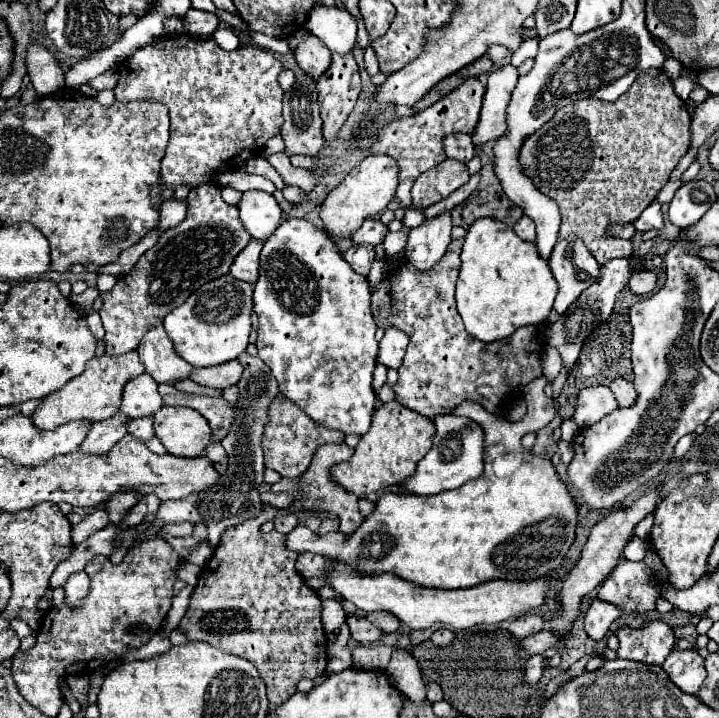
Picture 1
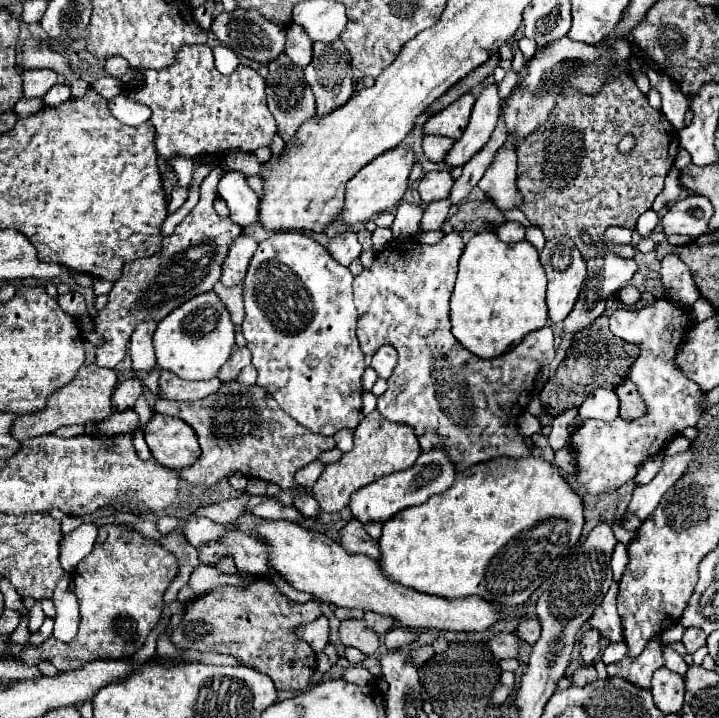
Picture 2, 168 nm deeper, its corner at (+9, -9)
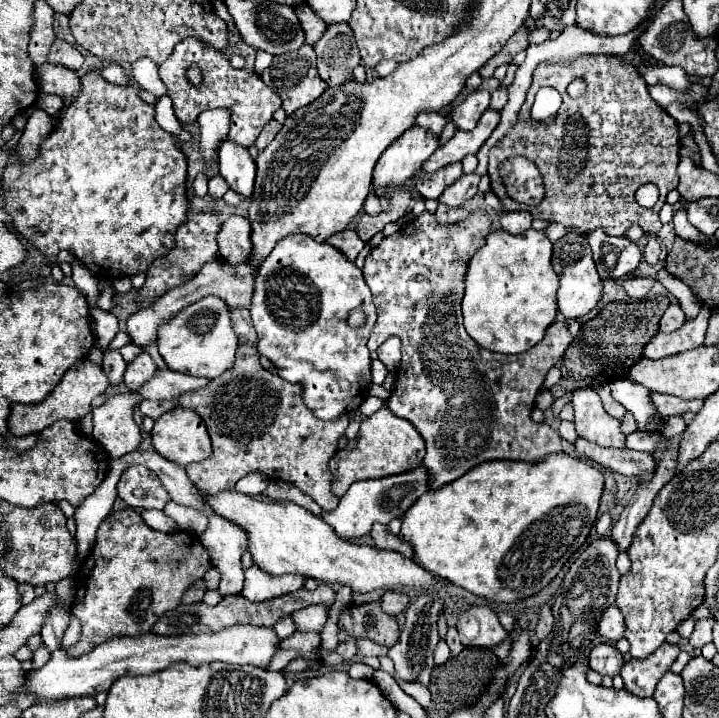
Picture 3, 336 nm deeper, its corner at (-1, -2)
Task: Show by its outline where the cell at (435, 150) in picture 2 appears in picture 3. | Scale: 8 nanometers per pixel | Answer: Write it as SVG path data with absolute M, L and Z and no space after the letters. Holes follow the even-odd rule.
M426 111L426 113L418 115L416 125L432 131L434 135L440 135L444 131L444 127L446 127L446 117L440 115L440 113L434 113L434 111Z

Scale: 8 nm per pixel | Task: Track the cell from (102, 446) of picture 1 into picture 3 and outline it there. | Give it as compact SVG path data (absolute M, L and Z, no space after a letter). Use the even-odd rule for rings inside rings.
M146 399L146 401L142 401L142 415L158 419L166 411L170 411L172 407L174 407L174 401L148 401Z

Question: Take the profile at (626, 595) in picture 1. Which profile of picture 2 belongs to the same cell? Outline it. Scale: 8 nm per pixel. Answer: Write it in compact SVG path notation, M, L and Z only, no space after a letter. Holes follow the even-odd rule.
M612 582L602 604L594 610L592 618L588 620L590 628L598 630L600 636L608 642L622 642L624 640L622 624L620 624L620 618L618 618L618 612L616 612L616 596L618 596L618 584Z

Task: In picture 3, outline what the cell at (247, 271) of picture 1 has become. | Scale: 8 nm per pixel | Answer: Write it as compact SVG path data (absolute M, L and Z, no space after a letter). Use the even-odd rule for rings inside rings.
M230 217L218 233L220 257L230 265L244 265L252 259L252 227L244 217Z

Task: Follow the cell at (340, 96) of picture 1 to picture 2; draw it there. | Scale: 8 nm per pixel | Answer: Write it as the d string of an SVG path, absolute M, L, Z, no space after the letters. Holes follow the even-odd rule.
M338 38L336 42L314 42L314 54L312 62L304 68L306 82L310 84L314 96L316 96L316 110L318 114L328 114L336 108L340 108L344 102L350 100L354 94L354 84L352 84L352 64L350 64L350 54L344 46L344 42Z

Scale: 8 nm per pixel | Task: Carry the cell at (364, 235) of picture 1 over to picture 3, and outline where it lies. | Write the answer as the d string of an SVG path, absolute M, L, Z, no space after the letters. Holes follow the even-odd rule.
M344 229L340 233L334 233L330 239L328 239L330 245L334 245L336 249L340 249L350 261L356 261L358 253L362 251L364 243L362 239L358 237L358 233L354 229Z

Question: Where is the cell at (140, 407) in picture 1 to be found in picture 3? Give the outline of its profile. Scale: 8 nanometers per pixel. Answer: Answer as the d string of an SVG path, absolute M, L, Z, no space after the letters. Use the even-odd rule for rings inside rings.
M148 353L138 355L138 359L134 359L124 373L124 383L130 391L138 391L152 375L156 373L156 365L152 361L152 357Z

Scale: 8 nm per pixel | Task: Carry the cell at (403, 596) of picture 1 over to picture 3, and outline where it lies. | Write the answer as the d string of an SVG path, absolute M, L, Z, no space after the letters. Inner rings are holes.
M232 491L206 495L208 503L214 505L214 511L220 511L226 519L238 523L250 535L248 551L262 569L270 575L302 575L316 579L328 585L348 585L354 593L370 593L374 589L384 591L410 591L418 589L420 593L440 589L440 579L424 571L416 561L396 553L384 551L370 545L358 545L338 537L330 525L320 517L310 515L304 507L286 501L272 501L264 495L242 495Z

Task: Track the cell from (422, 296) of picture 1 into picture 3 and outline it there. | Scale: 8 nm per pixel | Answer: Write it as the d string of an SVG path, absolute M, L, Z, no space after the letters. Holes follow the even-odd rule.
M424 211L394 235L384 237L382 243L370 251L362 269L378 311L378 321L370 334L368 349L375 352L390 335L402 339L402 361L396 371L396 389L388 399L388 407L398 417L408 419L424 437L426 457L422 463L434 475L432 489L462 477L484 461L514 459L530 463L562 451L560 435L546 423L534 423L530 413L546 373L564 357L564 351L572 343L566 323L552 323L546 329L544 339L520 355L502 355L480 347L462 325L460 301L464 295L464 273L468 261L484 245L488 233L490 219L484 211L470 213L464 221L454 225L440 225L434 215Z

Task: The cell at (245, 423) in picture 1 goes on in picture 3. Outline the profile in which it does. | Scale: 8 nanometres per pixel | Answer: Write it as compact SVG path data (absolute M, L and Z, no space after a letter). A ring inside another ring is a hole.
M232 309L232 325L234 325L236 335L240 337L240 343L246 343L246 345L258 343L258 335L254 331L248 309Z

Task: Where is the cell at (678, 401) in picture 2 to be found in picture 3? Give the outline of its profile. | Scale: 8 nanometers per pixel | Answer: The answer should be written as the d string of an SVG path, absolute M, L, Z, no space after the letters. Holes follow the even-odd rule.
M594 389L574 391L572 405L576 411L576 431L580 437L600 447L626 449L626 435L620 429L620 421L604 411L602 399Z

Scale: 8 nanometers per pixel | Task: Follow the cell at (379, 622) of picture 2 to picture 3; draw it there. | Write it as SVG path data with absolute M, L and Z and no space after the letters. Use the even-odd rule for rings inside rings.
M386 591L386 593L382 595L382 609L384 609L384 613L394 615L394 617L400 615L400 613L406 609L408 603L410 603L408 595L398 593L398 591Z

